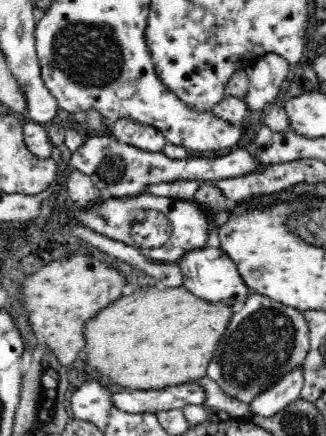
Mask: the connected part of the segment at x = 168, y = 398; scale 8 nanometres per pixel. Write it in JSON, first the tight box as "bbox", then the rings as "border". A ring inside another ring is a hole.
{"bbox":[112,382,206,413],"border":[[[197,382],[151,390],[123,390],[112,395],[117,409],[129,413],[157,413],[187,405],[203,406],[206,403],[205,388]]]}

